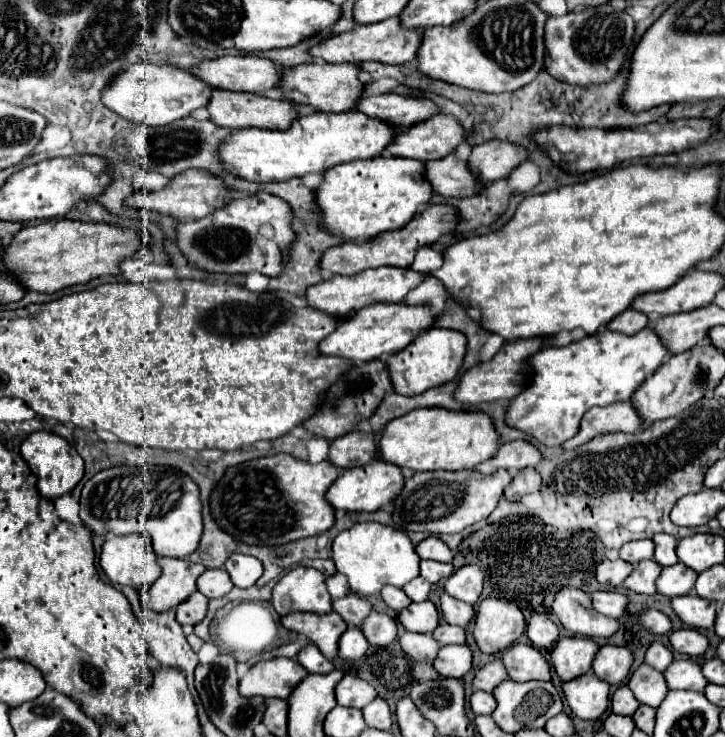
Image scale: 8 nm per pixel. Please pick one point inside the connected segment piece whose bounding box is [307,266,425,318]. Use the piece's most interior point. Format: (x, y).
(341, 295)

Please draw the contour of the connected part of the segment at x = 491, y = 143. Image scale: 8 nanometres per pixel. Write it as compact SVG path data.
M491 138L483 144L473 146L469 156L469 166L475 172L475 176L479 176L479 180L489 184L499 178L505 178L527 158L529 152L523 146L513 144L509 140Z

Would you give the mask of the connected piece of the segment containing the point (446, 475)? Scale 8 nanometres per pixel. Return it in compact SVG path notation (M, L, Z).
M475 470L459 472L415 472L407 482L399 498L395 500L395 528L405 532L427 534L455 534L463 528L485 520L497 506L499 498L513 476L507 470L495 474L481 474Z

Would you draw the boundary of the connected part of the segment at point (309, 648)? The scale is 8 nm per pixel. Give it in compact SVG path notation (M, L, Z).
M307 644L297 654L297 660L299 660L299 664L303 664L303 668L307 668L307 672L313 672L313 674L329 674L335 670L333 662L327 660L315 644Z

